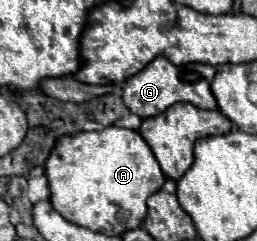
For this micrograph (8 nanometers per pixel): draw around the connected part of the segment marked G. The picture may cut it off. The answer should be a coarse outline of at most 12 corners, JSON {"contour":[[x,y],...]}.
{"contour":[[158,56],[126,80],[122,98],[140,118],[172,104],[218,110],[210,64]]}

